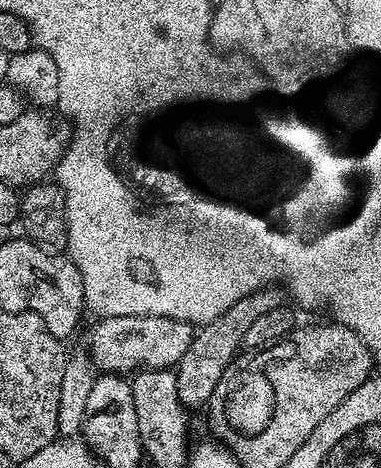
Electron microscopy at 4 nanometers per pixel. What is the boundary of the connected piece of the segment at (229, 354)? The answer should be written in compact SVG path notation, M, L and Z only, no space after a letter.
M275 288L261 290L258 294L250 294L245 296L245 300L237 300L237 304L229 308L229 312L221 312L217 320L202 323L196 329L193 344L189 344L185 356L181 356L179 365L174 367L177 396L184 408L194 412L194 410L202 411L206 407L213 396L213 388L217 388L221 376L225 376L225 368L229 368L231 361L244 349L245 332L265 312L282 307L285 302L285 298L283 300L282 297L284 298L284 295Z

